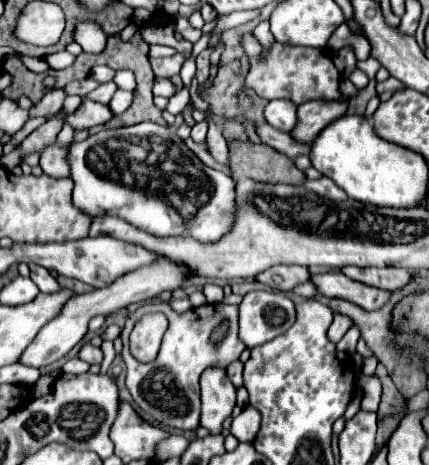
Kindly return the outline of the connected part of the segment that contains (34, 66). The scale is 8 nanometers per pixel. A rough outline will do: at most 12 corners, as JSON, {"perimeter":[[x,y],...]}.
{"perimeter":[[16,52],[19,60],[30,71],[42,73],[49,70],[42,58],[28,57]]}

